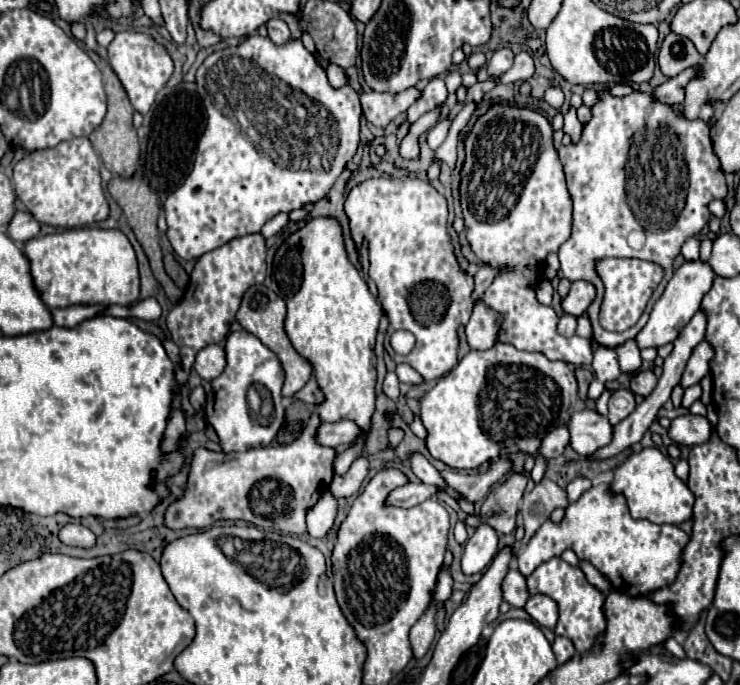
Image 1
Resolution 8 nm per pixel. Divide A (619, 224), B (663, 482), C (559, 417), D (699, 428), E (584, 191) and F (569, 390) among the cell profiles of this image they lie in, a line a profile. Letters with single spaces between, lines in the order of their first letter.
A E
B
C F
D

